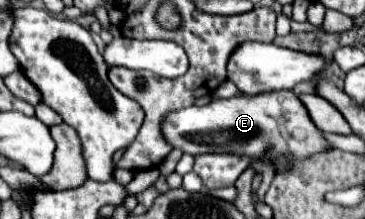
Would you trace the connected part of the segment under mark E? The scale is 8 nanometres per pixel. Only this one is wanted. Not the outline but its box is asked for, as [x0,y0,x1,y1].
[162,91,332,159]

